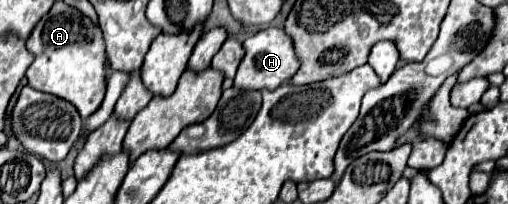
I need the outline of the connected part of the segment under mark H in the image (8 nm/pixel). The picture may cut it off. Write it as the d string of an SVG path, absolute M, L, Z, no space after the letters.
M267 28L257 32L255 36L247 38L243 42L245 46L245 58L239 64L237 76L235 76L235 88L245 88L245 90L275 90L279 84L289 80L297 70L299 70L299 58L293 48L291 36L283 28Z

